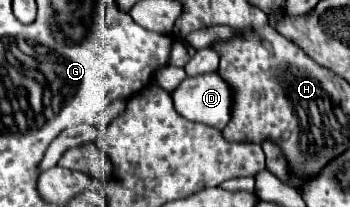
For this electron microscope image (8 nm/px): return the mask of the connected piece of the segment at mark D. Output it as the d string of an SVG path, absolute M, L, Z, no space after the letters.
M216 73L186 77L178 89L172 91L174 109L196 123L224 129L232 117L234 91Z

